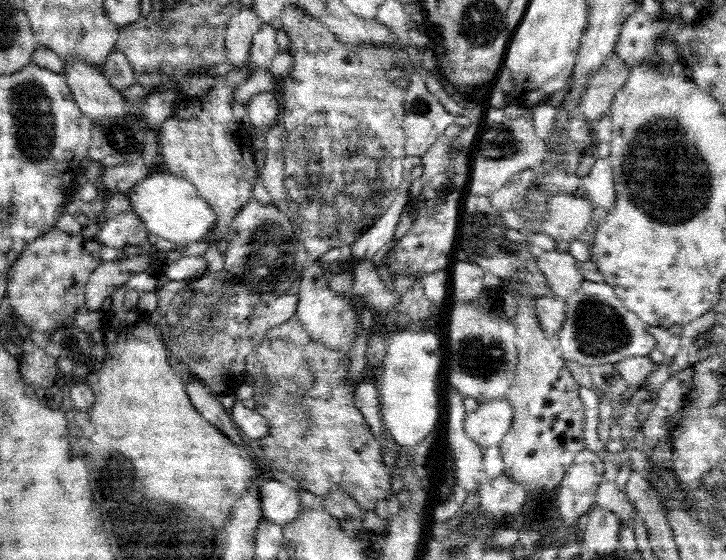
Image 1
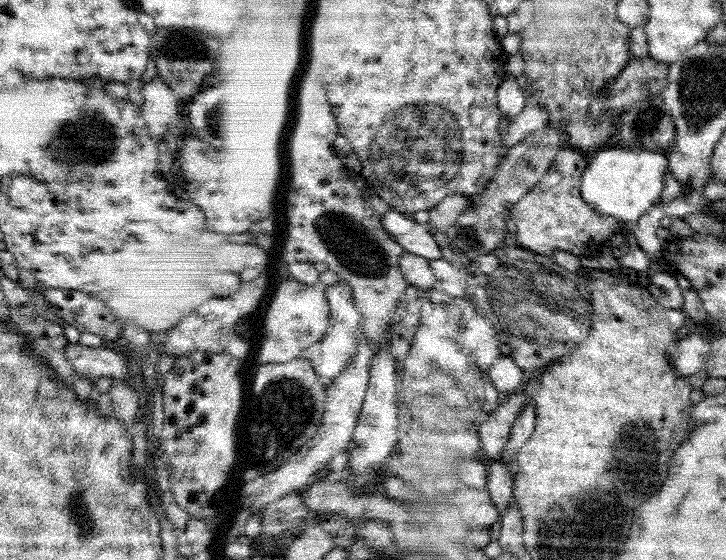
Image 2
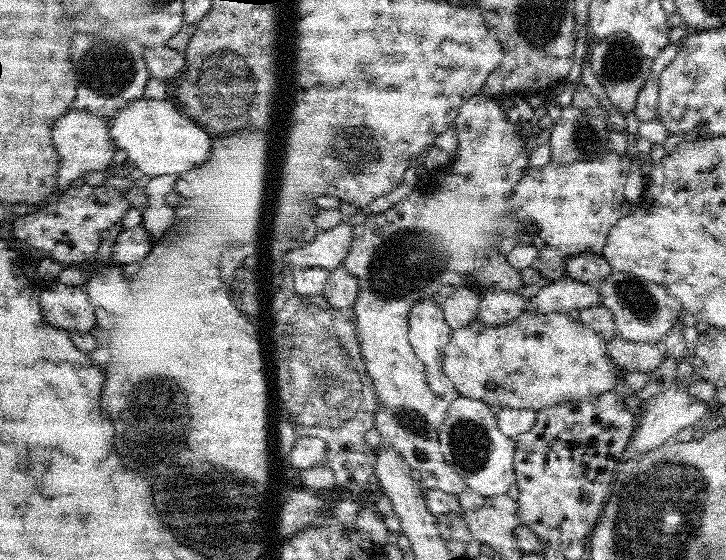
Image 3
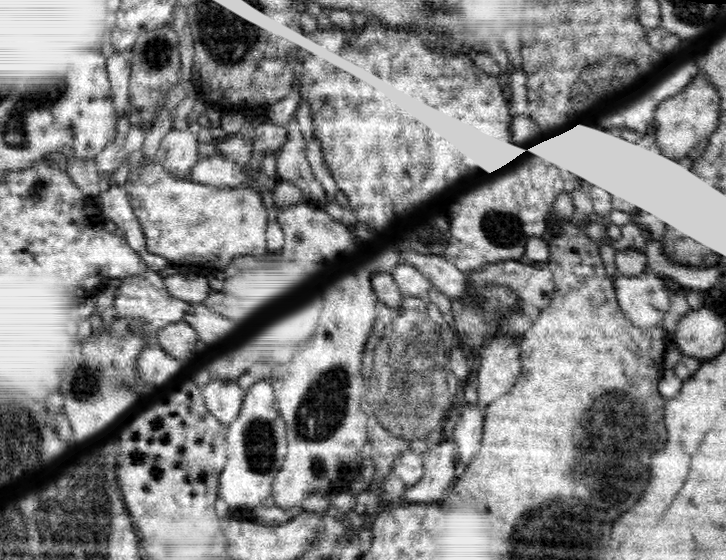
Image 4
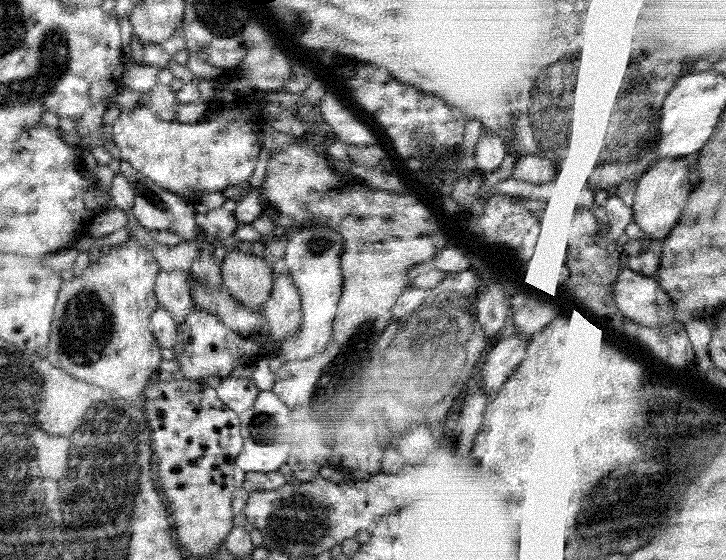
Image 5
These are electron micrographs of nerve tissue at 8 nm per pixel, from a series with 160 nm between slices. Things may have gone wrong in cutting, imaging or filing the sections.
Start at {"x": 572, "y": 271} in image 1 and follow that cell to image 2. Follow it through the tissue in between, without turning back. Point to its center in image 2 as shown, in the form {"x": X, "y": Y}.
{"x": 232, "y": 258}

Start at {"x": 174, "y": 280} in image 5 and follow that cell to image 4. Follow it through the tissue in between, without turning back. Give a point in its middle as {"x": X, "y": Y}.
{"x": 178, "y": 340}

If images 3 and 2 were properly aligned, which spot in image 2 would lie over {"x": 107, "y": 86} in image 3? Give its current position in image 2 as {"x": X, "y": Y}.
{"x": 710, "y": 98}

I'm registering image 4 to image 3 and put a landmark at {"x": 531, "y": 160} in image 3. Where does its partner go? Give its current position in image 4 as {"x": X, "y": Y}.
{"x": 227, "y": 188}

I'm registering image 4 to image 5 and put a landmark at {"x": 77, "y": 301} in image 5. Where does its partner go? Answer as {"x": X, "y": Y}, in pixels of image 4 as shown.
{"x": 78, "y": 334}

